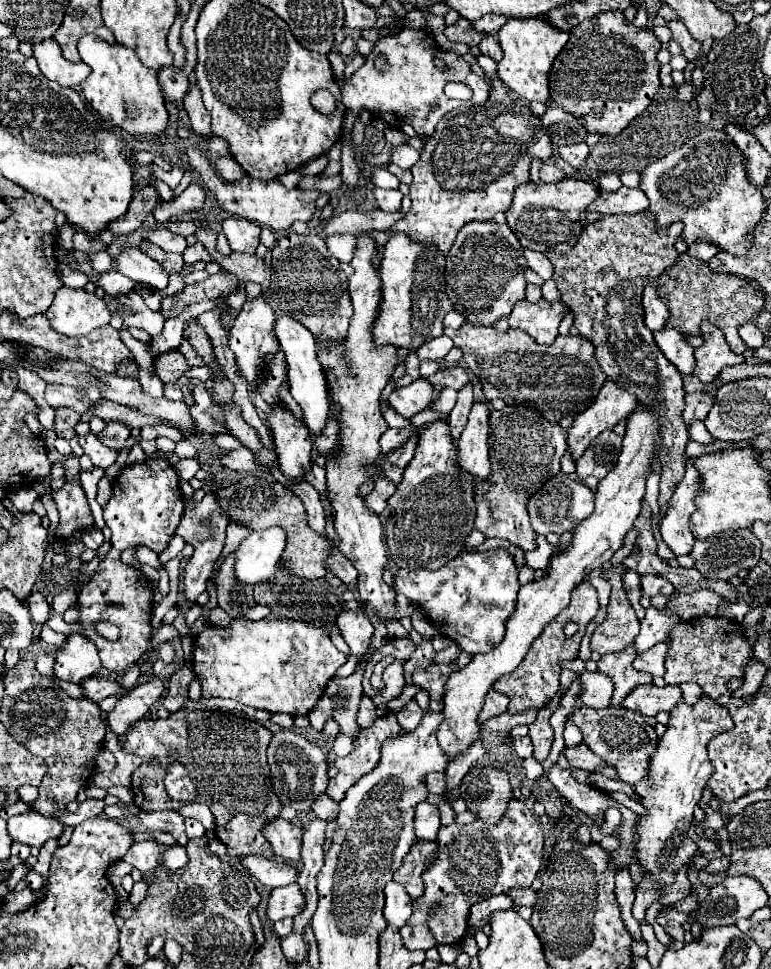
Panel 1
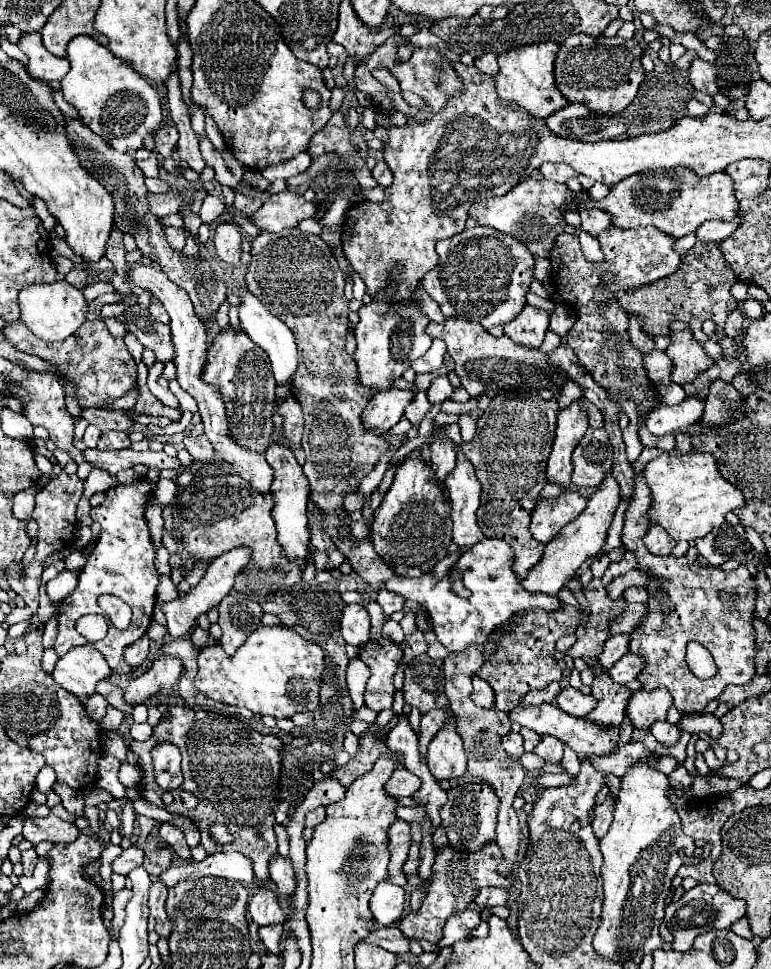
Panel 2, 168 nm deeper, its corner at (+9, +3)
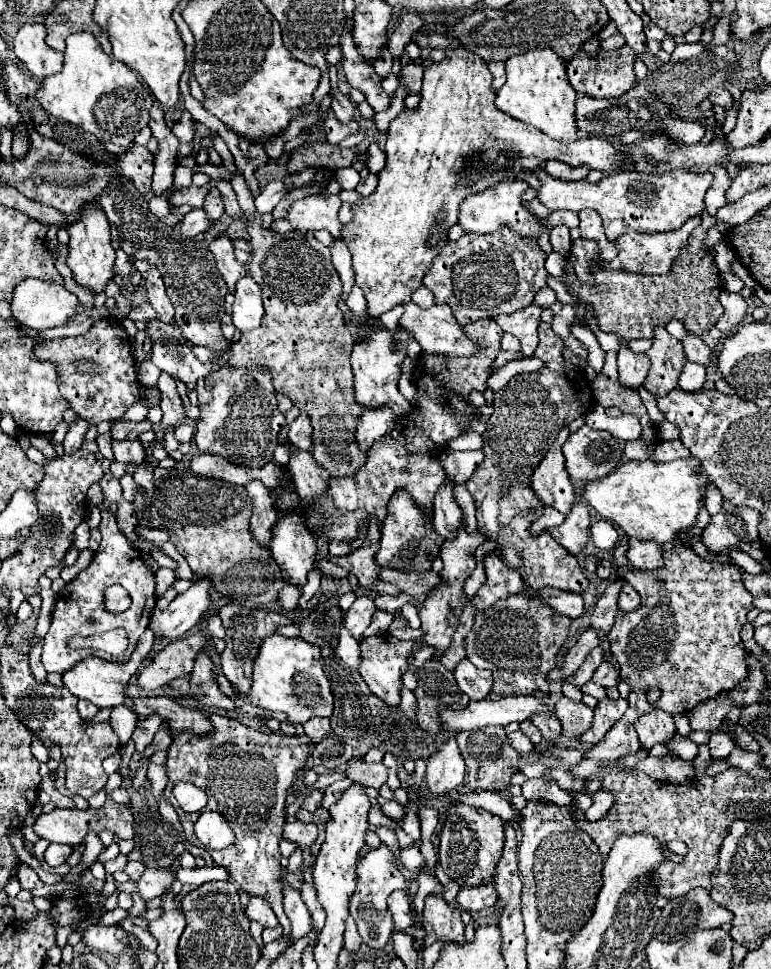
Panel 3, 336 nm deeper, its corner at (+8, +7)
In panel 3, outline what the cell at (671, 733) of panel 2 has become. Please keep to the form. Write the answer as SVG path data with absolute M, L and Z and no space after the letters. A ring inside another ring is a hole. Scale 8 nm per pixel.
M678 732L666 742L666 748L670 748L672 754L682 756L682 760L692 760L698 756L698 744L692 742L688 736L682 736Z

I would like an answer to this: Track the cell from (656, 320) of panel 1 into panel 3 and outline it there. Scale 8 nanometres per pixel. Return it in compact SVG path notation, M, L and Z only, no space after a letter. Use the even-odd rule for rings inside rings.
M626 344L618 350L618 370L624 386L638 388L648 374L648 366L650 366L650 358L646 354L634 352Z

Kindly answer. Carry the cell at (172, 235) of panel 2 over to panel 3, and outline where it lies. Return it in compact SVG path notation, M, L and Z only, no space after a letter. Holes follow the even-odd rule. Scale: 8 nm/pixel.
M194 208L186 214L186 218L180 224L180 232L184 238L194 238L200 232L206 232L212 226L212 220L206 216L204 210Z

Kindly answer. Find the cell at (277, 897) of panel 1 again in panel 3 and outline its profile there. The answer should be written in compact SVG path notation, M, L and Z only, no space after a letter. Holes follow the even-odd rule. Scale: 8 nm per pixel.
M252 896L248 906L246 906L246 916L250 920L256 920L260 922L264 928L276 928L278 926L278 918L272 914L272 908L266 900L258 898L258 896Z

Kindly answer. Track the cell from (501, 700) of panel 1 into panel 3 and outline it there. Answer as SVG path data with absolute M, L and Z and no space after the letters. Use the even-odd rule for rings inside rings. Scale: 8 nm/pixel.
M462 660L456 670L454 678L460 686L460 690L470 698L470 700L484 700L488 698L492 690L492 676L490 670L480 670L476 668L470 660Z

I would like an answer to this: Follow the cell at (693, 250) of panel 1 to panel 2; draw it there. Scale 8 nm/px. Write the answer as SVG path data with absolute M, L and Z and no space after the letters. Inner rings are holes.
M739 212L729 222L725 222L725 220L707 220L705 224L701 224L697 228L697 240L701 240L701 242L721 242L721 240L729 238L737 230L739 224L741 224Z

